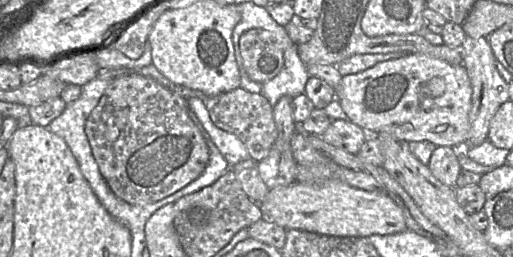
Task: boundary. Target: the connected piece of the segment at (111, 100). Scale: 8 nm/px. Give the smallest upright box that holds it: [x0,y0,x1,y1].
[85,73,209,205]

